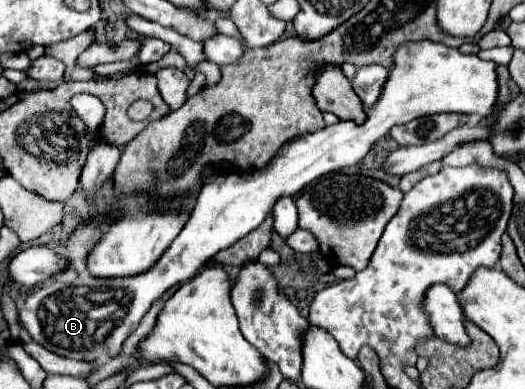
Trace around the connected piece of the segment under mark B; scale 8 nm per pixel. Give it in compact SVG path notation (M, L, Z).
M435 41L399 45L395 49L393 67L389 69L381 97L377 99L375 107L365 111L367 119L363 125L353 121L327 125L315 133L287 141L263 169L245 171L239 175L223 173L215 177L215 181L201 187L183 231L149 271L131 277L107 279L77 275L73 279L49 283L25 299L19 315L21 321L25 323L33 341L57 355L89 363L117 357L125 339L139 327L145 313L161 295L165 295L177 283L181 285L195 277L197 271L217 255L217 251L231 247L259 227L271 213L277 199L285 195L293 197L319 177L357 165L379 139L389 135L393 125L405 125L417 117L435 113L467 113L487 117L497 99L495 67L497 65L493 61L483 61L477 55L463 55L457 49Z

